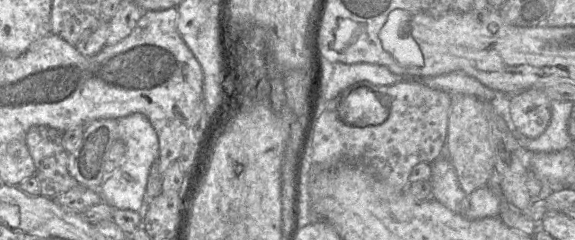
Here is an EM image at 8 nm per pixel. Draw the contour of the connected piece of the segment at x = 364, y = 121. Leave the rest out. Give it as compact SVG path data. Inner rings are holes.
M365 86L350 90L338 105L339 118L355 127L383 123L389 115L389 103Z

